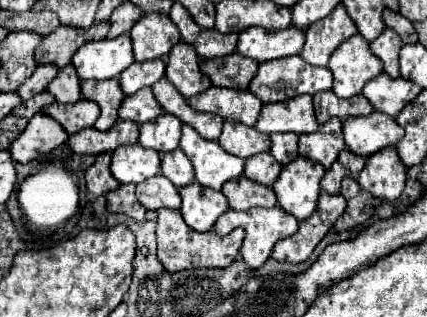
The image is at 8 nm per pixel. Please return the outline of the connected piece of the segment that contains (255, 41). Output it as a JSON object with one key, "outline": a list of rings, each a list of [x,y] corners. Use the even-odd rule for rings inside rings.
{"outline":[[[289,26],[279,32],[249,28],[239,34],[237,52],[261,64],[275,58],[295,56],[301,52],[303,44],[305,44],[305,32],[295,26]]]}

